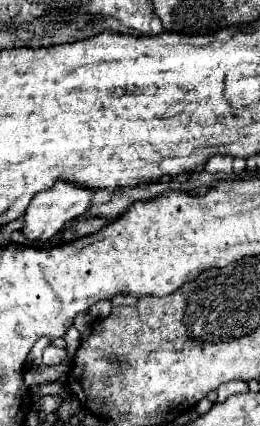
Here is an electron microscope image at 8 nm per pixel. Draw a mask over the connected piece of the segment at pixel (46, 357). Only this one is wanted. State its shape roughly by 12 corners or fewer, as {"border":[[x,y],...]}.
{"border":[[49,344],[43,350],[43,364],[71,366],[65,348]]}

